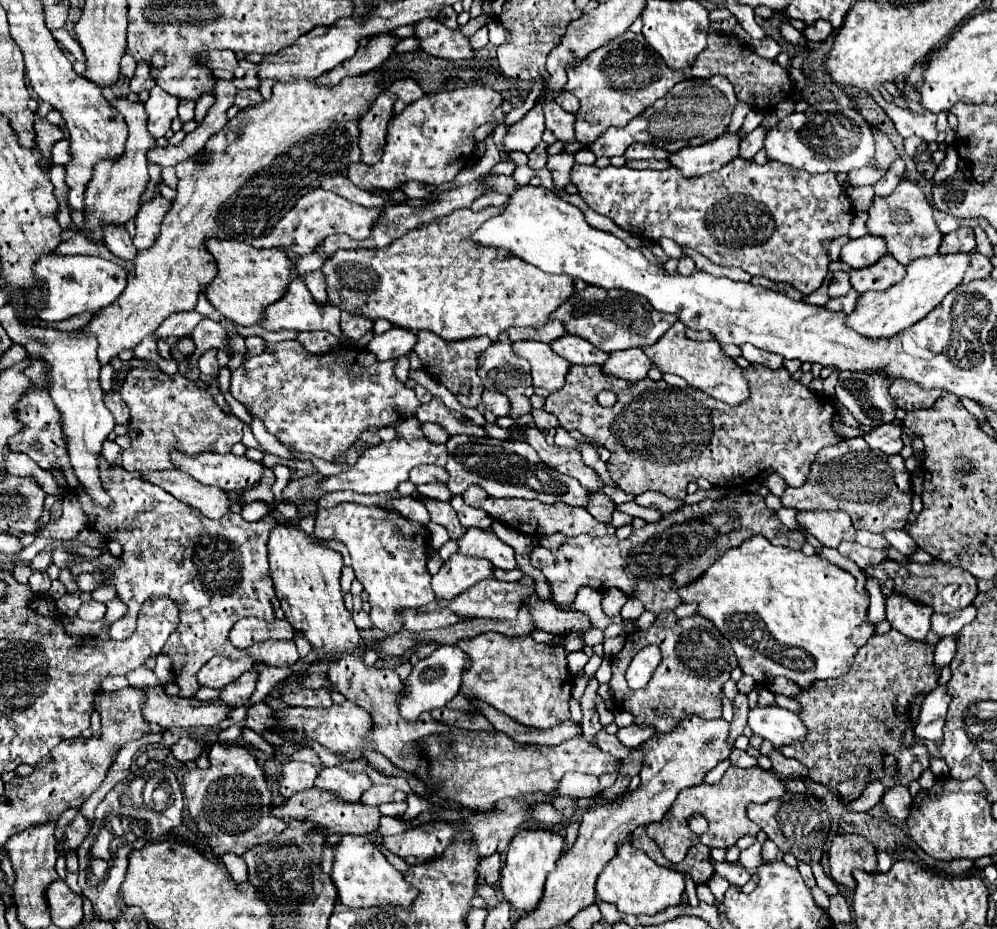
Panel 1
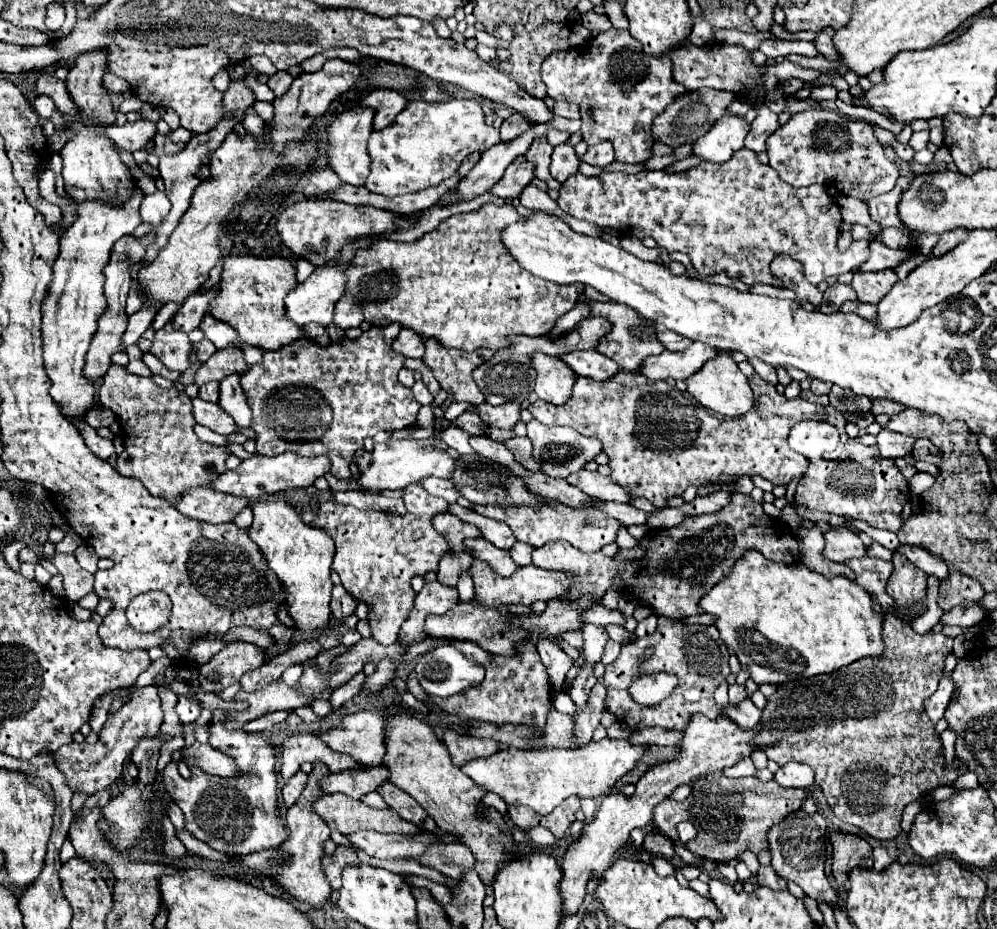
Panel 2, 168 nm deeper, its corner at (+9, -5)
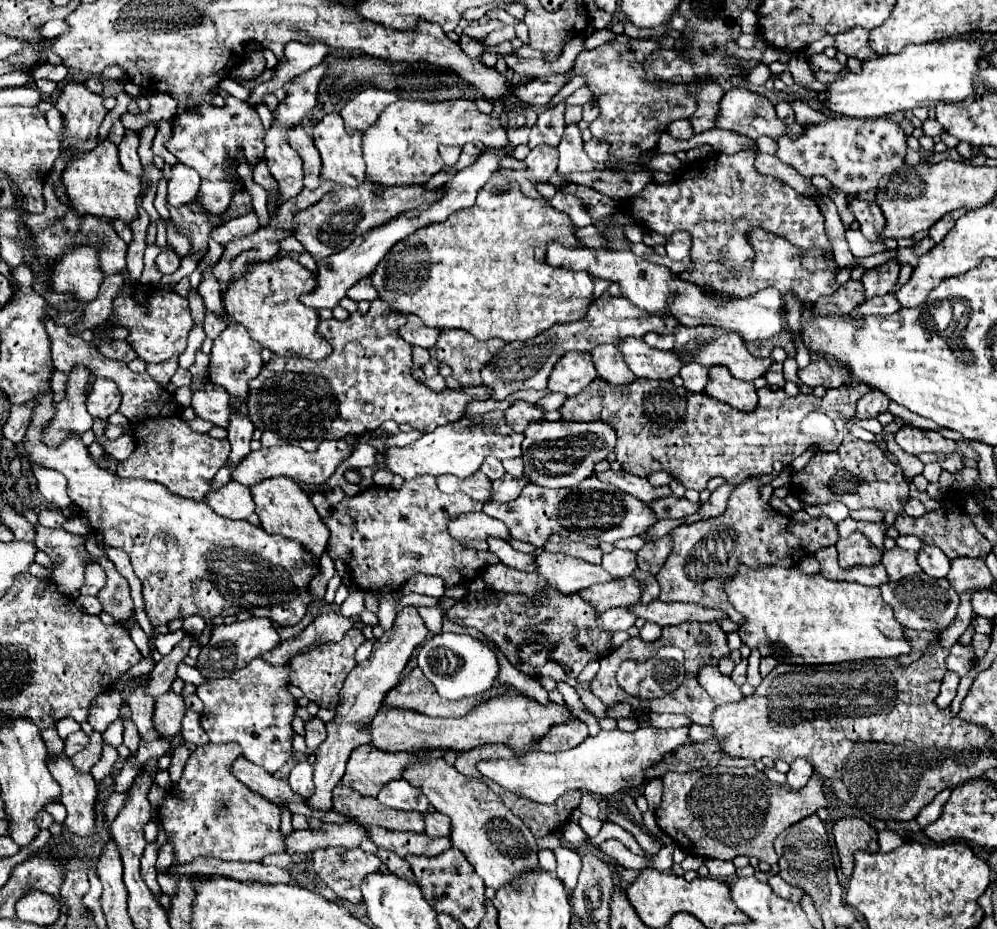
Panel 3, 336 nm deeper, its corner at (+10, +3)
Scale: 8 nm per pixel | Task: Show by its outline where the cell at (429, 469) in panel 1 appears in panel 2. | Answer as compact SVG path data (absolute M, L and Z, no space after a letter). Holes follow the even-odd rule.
M426 478L426 480L420 480L422 488L434 496L440 496L448 502L456 502L458 498L458 490L454 488L454 482L452 480L444 480L444 478Z

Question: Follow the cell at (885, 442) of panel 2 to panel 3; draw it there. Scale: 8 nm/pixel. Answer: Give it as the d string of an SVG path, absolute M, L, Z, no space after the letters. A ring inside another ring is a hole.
M905 426L903 430L899 430L897 444L909 454L921 454L921 452L951 454L951 452L955 452L953 440L947 440L937 432L915 428L915 426Z

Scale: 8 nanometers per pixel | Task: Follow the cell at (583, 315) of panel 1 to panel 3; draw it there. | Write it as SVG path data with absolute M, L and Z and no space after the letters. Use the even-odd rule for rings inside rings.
M625 338L619 344L619 350L625 354L625 362L637 378L671 380L679 376L683 366L683 362L673 352L649 348L641 338Z

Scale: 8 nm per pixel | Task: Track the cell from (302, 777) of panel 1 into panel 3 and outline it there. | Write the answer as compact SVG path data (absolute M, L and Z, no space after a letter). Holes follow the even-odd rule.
M299 762L289 774L289 786L303 798L313 794L313 766L309 762Z

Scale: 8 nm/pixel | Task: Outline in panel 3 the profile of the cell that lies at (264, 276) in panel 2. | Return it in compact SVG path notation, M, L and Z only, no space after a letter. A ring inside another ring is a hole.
M279 256L269 262L249 264L249 272L233 280L225 290L225 312L235 322L243 324L249 336L277 356L301 356L309 360L325 360L331 354L331 344L317 334L319 314L315 308L301 304L299 296L317 288L315 276L289 256Z

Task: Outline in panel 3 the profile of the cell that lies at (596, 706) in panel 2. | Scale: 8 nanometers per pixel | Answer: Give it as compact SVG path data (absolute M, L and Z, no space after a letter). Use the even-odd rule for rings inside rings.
M577 720L577 722L569 722L569 724L551 728L547 732L547 736L537 742L537 748L547 754L553 754L553 752L561 752L561 750L569 750L573 746L579 746L587 736L589 736L587 726Z

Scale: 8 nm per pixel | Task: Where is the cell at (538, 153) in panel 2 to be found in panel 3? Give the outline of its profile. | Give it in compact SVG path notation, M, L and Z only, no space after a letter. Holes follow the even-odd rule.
M565 102L547 108L545 112L539 114L537 124L531 128L531 138L529 138L529 148L535 148L539 144L549 144L557 146L561 142L563 130L565 130Z

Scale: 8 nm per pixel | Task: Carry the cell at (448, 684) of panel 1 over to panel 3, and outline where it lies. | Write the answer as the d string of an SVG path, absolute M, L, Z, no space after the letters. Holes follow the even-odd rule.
M445 632L445 634L433 636L429 642L425 642L419 648L417 664L427 676L427 680L433 682L439 696L443 696L445 700L461 700L467 696L479 696L487 692L499 676L497 654L485 642L469 634Z

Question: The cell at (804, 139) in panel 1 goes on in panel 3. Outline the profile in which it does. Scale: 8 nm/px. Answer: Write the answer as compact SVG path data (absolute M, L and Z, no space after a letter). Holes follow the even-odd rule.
M831 118L823 124L807 126L805 134L797 140L783 136L777 144L777 158L781 162L793 166L807 178L815 174L825 176L847 194L875 190L885 174L901 168L907 154L907 134L899 122L889 118Z

